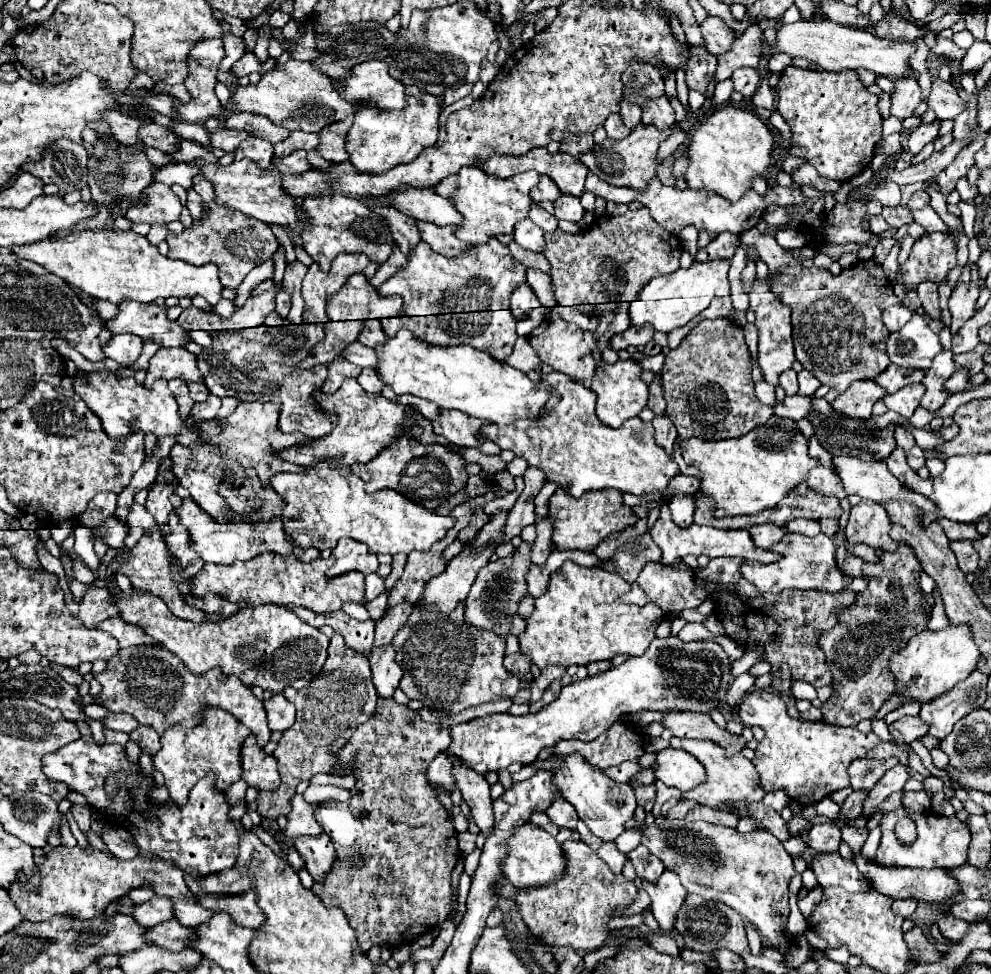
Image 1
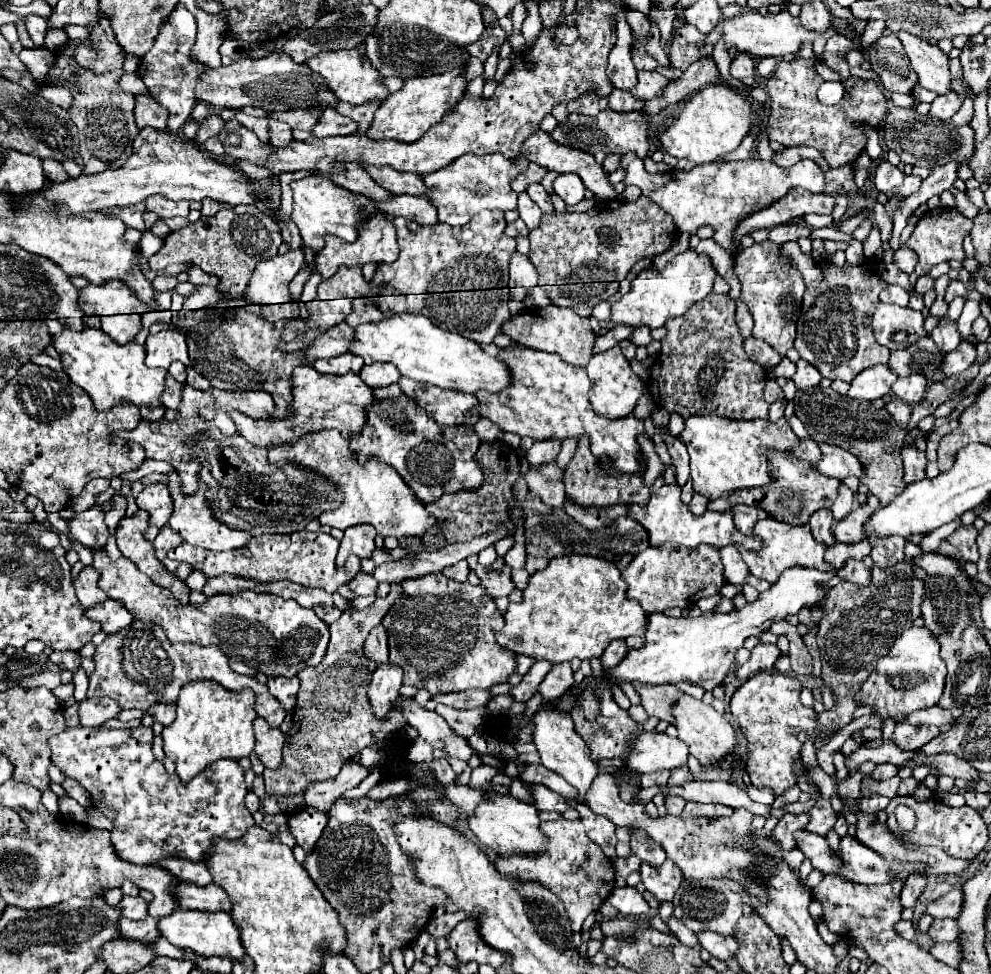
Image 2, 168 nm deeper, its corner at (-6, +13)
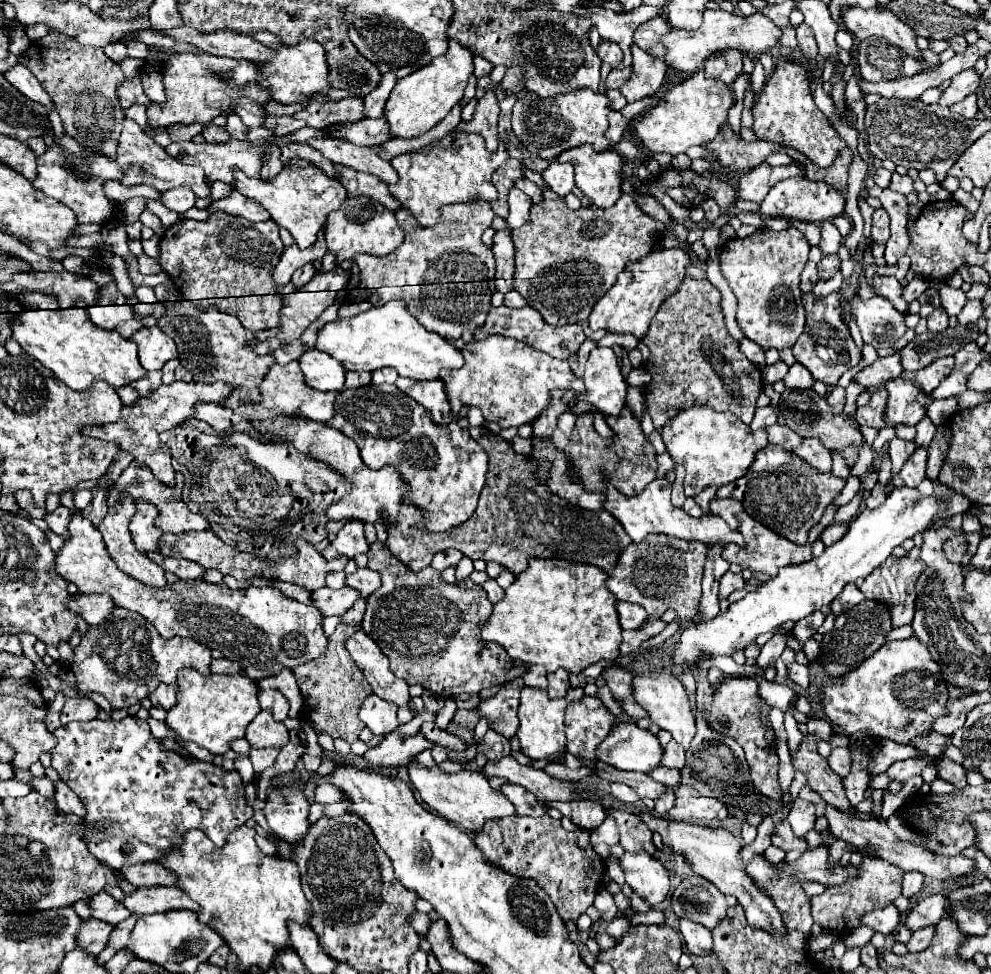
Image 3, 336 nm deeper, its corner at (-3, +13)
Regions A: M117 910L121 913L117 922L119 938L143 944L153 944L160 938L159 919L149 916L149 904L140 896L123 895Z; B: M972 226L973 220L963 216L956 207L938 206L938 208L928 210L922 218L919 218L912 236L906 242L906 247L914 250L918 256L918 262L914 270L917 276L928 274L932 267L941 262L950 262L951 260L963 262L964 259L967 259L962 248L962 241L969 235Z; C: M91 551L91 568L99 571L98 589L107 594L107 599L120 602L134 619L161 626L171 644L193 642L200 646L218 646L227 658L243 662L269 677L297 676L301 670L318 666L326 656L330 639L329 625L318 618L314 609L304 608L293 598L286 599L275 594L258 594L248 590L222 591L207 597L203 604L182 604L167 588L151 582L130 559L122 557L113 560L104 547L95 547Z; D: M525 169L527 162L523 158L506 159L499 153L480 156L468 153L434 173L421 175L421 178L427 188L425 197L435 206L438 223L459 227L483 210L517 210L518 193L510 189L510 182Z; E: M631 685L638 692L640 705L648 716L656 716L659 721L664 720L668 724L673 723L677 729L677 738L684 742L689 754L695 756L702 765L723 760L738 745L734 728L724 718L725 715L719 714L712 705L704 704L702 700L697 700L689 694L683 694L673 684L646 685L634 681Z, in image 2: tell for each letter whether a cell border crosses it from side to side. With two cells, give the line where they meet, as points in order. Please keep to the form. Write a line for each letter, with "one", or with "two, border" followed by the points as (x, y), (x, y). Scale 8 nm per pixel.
A: two, border (148, 916), (146, 915), (142, 919), (136, 920), (121, 917)
B: one
C: one
D: one
E: two, border (682, 694), (670, 705), (670, 715), (673, 722)

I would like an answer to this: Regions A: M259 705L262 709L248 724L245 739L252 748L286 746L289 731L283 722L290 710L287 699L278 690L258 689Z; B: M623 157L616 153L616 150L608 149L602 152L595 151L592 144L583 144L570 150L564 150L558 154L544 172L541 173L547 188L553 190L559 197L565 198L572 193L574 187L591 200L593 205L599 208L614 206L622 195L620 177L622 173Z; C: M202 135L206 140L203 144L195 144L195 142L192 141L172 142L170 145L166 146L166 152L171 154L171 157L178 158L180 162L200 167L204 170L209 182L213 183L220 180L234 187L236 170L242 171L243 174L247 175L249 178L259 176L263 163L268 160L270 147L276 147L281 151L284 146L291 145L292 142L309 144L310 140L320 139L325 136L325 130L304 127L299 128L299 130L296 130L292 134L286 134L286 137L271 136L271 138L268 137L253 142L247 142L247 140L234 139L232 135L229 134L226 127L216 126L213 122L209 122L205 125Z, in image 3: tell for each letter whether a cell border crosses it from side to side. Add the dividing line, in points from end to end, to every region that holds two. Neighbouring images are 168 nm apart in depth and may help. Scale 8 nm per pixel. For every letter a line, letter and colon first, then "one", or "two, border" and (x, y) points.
A: two, border (262, 709), (268, 709), (277, 721), (282, 722)
B: two, border (551, 161), (567, 161), (573, 167), (573, 180), (576, 186)
C: two, border (233, 138), (219, 143), (206, 142)

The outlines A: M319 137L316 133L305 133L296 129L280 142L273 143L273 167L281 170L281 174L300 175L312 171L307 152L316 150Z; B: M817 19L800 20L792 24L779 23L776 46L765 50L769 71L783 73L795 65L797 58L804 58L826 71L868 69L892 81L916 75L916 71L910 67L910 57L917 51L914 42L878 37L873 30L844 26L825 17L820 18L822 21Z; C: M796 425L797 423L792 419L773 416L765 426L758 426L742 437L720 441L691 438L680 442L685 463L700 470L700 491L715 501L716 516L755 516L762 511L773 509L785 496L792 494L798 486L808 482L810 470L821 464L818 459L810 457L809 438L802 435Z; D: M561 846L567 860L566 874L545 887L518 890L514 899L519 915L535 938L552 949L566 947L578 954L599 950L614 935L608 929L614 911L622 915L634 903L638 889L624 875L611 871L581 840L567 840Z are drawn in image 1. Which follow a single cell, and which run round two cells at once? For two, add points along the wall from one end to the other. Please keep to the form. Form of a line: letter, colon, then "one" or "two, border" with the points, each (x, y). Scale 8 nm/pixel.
A: two, border (306, 152), (303, 149), (293, 150), (282, 158), (273, 160)
B: two, border (767, 58), (778, 52), (784, 52), (794, 60)
C: one
D: one

